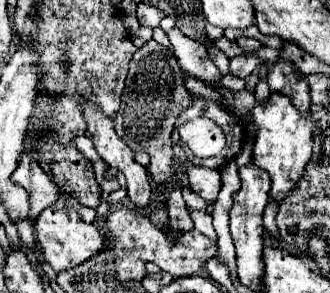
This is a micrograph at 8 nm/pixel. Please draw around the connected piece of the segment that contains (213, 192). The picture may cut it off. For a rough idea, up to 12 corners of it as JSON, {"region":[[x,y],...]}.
{"region":[[188,167],[186,175],[194,193],[216,201],[220,171]]}

